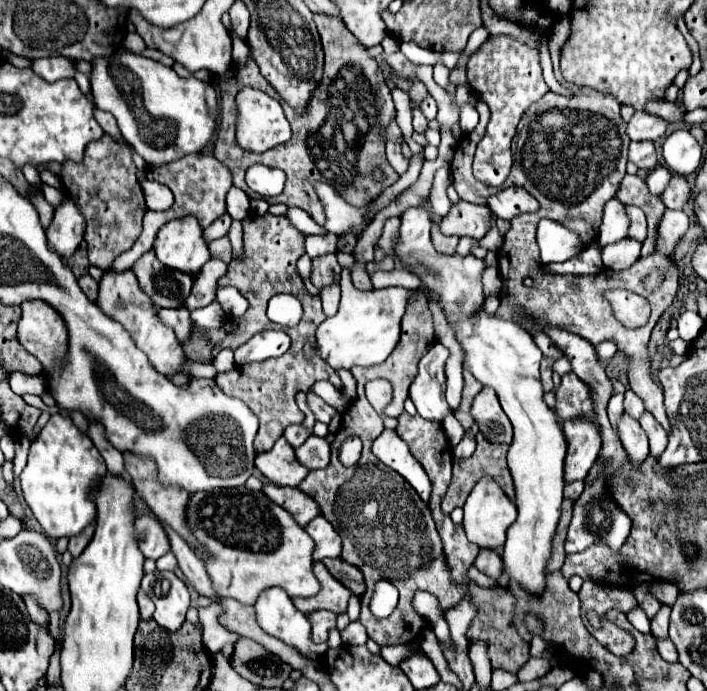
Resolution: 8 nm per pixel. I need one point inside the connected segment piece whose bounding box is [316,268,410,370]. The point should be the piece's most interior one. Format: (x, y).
(366, 328)

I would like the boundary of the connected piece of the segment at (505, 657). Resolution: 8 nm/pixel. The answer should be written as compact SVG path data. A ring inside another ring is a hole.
M474 582L470 584L472 586L472 594L476 594L476 602L480 602L480 618L476 618L476 622L472 622L472 630L468 632L468 638L474 640L474 638L484 638L488 640L488 656L490 656L490 662L492 662L492 668L500 666L508 672L518 672L520 666L530 658L528 656L528 644L516 634L514 626L512 626L512 614L514 614L514 596L508 592L508 590L486 590L486 588L480 588L476 586Z

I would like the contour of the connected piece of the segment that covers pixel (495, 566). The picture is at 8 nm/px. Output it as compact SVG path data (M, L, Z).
M482 548L482 550L478 552L476 560L474 560L474 566L476 566L480 572L484 572L486 576L498 580L500 572L502 572L502 558L500 558L494 550Z

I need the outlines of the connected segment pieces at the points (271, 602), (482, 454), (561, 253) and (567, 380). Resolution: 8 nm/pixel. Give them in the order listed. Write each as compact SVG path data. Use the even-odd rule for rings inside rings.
M266 588L258 596L254 610L256 622L266 634L296 646L308 658L316 658L328 650L326 644L314 644L310 640L310 622L306 614L292 606L292 600L284 590Z
M482 434L476 436L476 452L464 460L454 464L454 476L448 486L448 492L442 500L444 514L450 514L456 506L464 504L464 498L470 494L472 486L482 476L492 476L502 490L508 494L510 500L514 500L514 482L510 476L510 468L506 462L508 446L506 444L490 444Z
M542 218L537 225L536 238L540 238L540 258L544 264L566 262L586 248L598 248L598 242L584 242L576 232L568 230L554 220Z
M574 372L562 376L562 384L556 392L554 412L562 422L572 418L594 420L594 402L592 402L590 388Z

